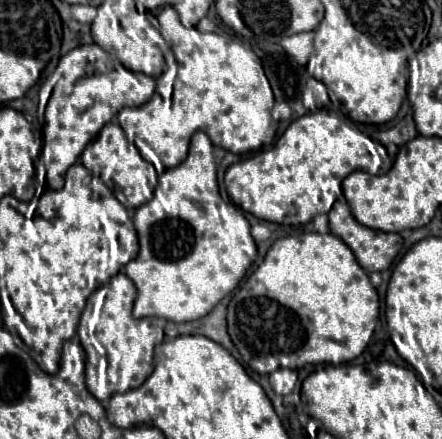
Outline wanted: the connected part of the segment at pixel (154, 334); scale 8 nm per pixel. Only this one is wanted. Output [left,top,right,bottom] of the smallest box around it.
[77,272,164,402]

